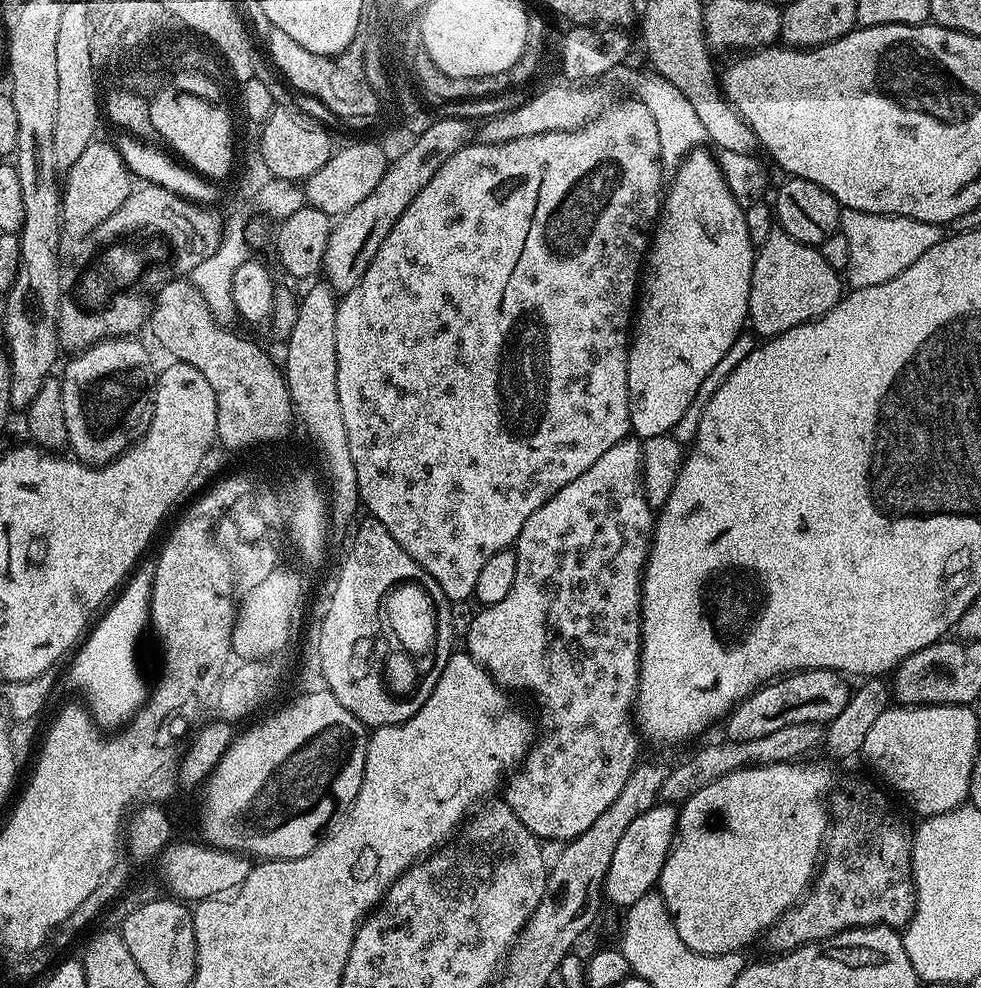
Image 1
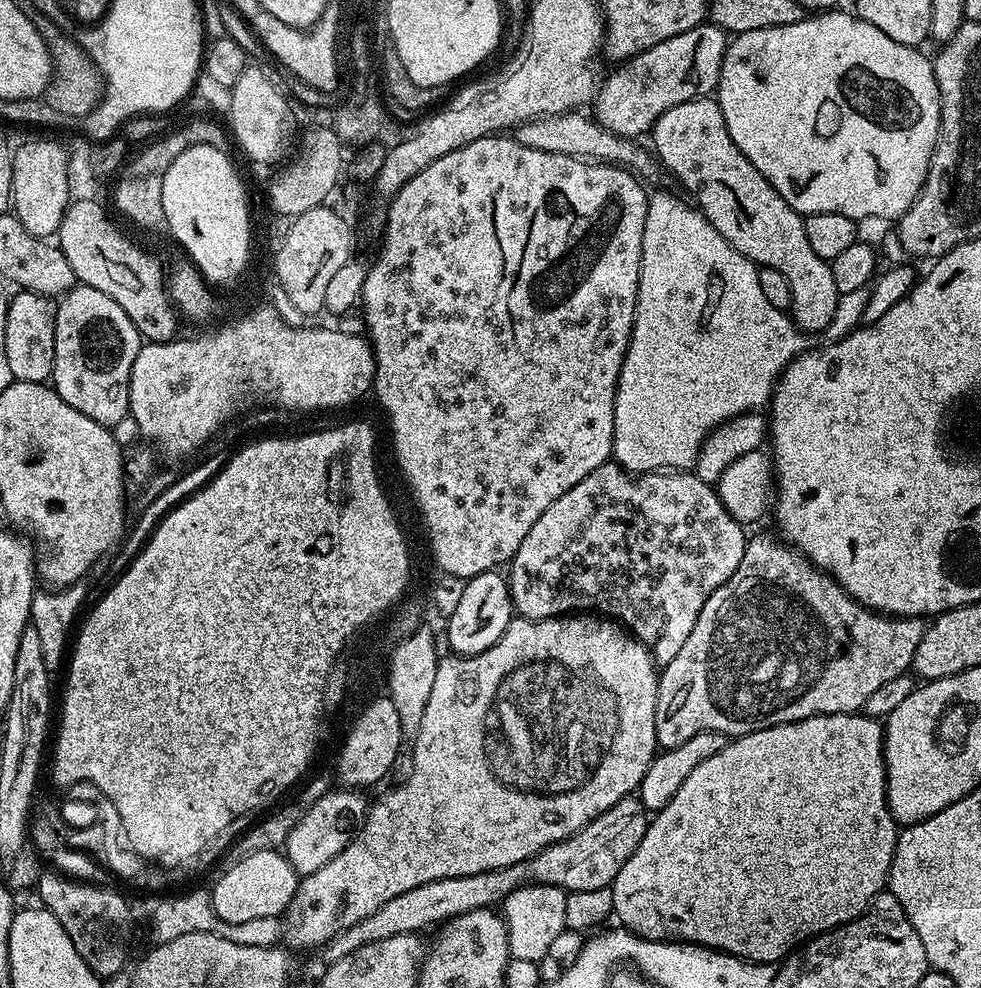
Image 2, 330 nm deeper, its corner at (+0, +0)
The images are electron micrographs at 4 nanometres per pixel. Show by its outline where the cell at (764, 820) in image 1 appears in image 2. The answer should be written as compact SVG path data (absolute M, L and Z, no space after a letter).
M847 712L846 714L830 714L829 716L811 716L798 722L770 726L766 730L758 730L745 736L729 739L724 748L718 750L718 754L706 758L706 762L701 762L699 766L694 766L694 770L690 770L686 782L682 782L682 786L678 786L678 794L674 794L674 798L670 798L670 802L666 802L663 810L655 813L649 819L646 834L642 834L642 842L638 842L638 850L634 850L634 854L630 854L630 858L626 858L626 866L622 866L622 870L618 870L618 874L610 886L613 896L612 911L615 918L620 919L617 921L628 931L633 932L635 936L642 937L643 940L670 940L686 944L701 944L703 948L715 948L717 952L727 952L729 956L737 956L740 960L751 960L753 964L775 965L777 962L783 961L793 950L811 940L812 937L819 936L822 932L831 932L833 928L840 928L844 924L849 924L854 918L861 916L871 904L872 899L879 896L888 883L888 871L894 858L898 835L898 825L892 815L888 813L888 780L884 777L883 738L884 730L879 719Z

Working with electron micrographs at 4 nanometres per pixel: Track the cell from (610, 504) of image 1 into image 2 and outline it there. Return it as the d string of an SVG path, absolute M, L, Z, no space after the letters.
M609 462L598 466L594 474L582 478L578 486L566 490L538 522L534 522L534 527L530 529L530 534L526 534L522 546L518 546L518 554L510 561L510 567L506 572L508 589L512 591L512 607L517 617L525 620L551 620L559 618L565 614L599 614L601 617L616 621L623 626L631 635L635 636L640 643L648 647L652 653L653 660L657 665L663 666L682 650L686 638L690 638L690 630L694 630L694 622L698 622L698 614L702 614L702 606L706 606L706 598L722 586L738 570L738 562L742 562L742 554L746 543L745 525L739 524L722 506L713 485L702 482L695 471L692 470L661 470L659 472L646 472L643 474L633 474L624 471L619 464Z

